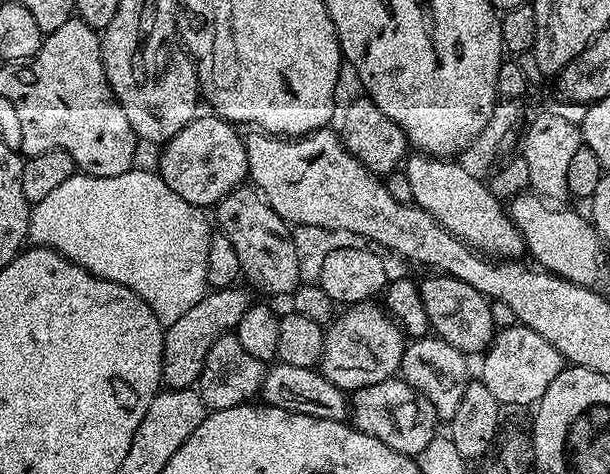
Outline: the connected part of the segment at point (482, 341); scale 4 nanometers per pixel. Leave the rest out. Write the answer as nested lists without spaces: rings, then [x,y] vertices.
[[[442,273],[428,275],[431,276],[428,279],[420,278],[418,284],[421,301],[425,305],[425,313],[431,322],[431,331],[438,338],[449,341],[453,349],[463,352],[468,357],[486,352],[497,334],[491,312],[492,300],[482,295],[477,289],[473,289],[473,285],[452,275]]]

